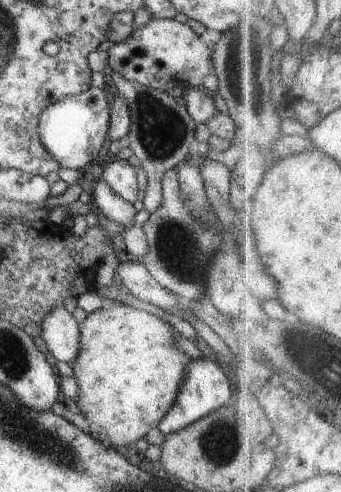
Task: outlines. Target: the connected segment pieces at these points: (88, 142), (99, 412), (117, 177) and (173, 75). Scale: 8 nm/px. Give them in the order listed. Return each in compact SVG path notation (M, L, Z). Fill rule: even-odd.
M91 86L85 93L58 99L40 113L37 131L42 144L60 166L81 169L97 156L108 138L109 109L104 92Z
M112 302L101 309L88 313L79 324L79 351L70 367L79 386L77 399L71 401L85 416L89 426L86 434L97 438L103 431L113 449L132 446L156 428L168 409L174 404L178 389L185 375L186 365L192 360L188 355L178 352L173 344L172 326L150 315L147 311Z
M110 157L108 166L101 170L104 179L124 200L134 203L141 195L138 193L136 170L127 160Z
M153 18L147 24L137 28L125 41L110 45L107 57L107 72L118 73L127 81L137 82L151 89L170 92L172 88L201 88L204 77L212 72L212 48L202 43L200 37L186 23L180 23L176 19Z

